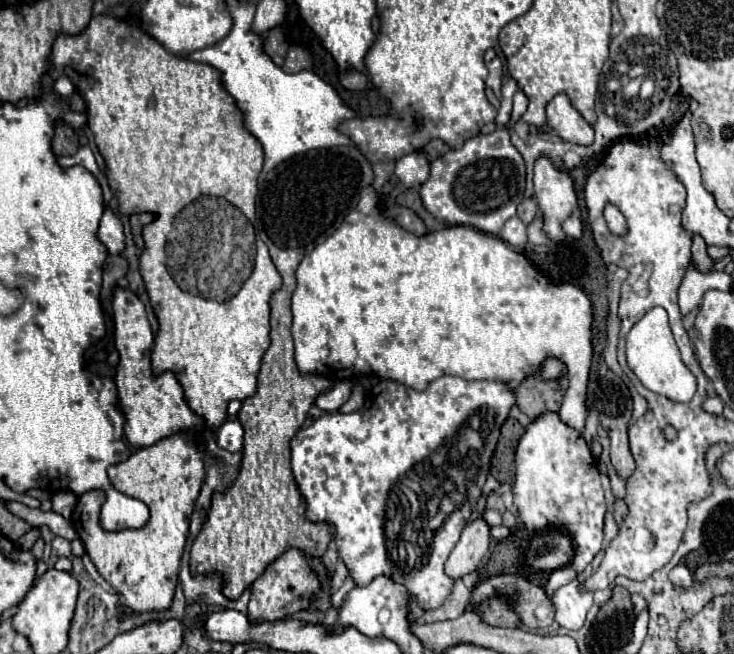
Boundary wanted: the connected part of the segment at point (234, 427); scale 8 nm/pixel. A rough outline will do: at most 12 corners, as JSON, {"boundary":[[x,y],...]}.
{"boundary":[[226,420],[216,444],[228,452],[242,450],[242,426]]}

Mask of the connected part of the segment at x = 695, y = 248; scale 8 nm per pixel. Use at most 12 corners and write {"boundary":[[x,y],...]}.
{"boundary":[[702,236],[692,238],[692,266],[712,272],[714,260],[706,254]]}

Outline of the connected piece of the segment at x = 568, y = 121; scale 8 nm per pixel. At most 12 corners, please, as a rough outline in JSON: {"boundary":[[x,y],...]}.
{"boundary":[[564,92],[546,106],[538,132],[590,144],[594,130]]}

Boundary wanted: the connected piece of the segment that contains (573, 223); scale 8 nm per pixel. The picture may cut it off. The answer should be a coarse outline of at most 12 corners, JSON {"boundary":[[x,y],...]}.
{"boundary":[[570,214],[562,222],[564,234],[570,238],[582,236],[580,216]]}

